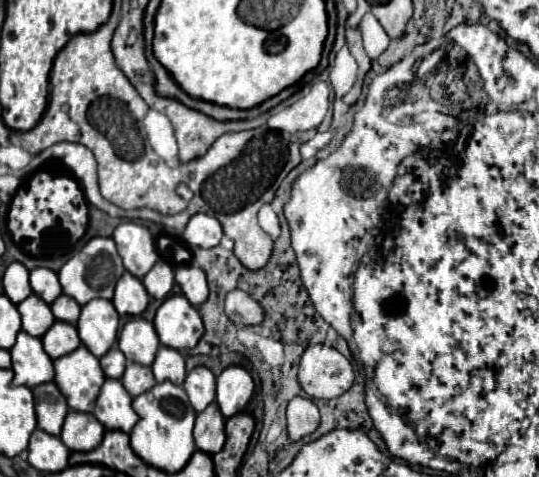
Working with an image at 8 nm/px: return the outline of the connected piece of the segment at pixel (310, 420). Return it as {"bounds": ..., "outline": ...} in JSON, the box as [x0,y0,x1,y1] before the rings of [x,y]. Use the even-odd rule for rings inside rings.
{"bounds":[287,397,319,441],"outline":[[[295,397],[287,407],[287,431],[289,439],[297,441],[303,435],[313,433],[319,427],[319,409],[311,399]]]}

